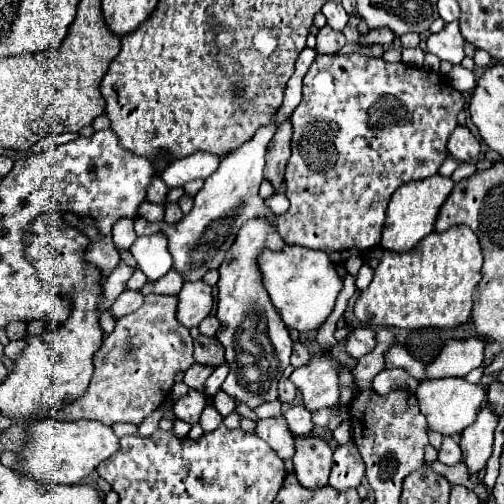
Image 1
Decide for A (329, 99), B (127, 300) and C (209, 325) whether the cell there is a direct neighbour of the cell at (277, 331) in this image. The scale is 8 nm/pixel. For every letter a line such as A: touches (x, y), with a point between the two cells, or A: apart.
A: touches (279, 234)
B: apart
C: touches (219, 324)

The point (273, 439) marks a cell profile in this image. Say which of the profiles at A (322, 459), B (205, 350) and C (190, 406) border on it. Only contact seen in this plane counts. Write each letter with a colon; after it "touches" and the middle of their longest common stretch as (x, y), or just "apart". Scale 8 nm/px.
A: touches (294, 448)
B: apart
C: apart

